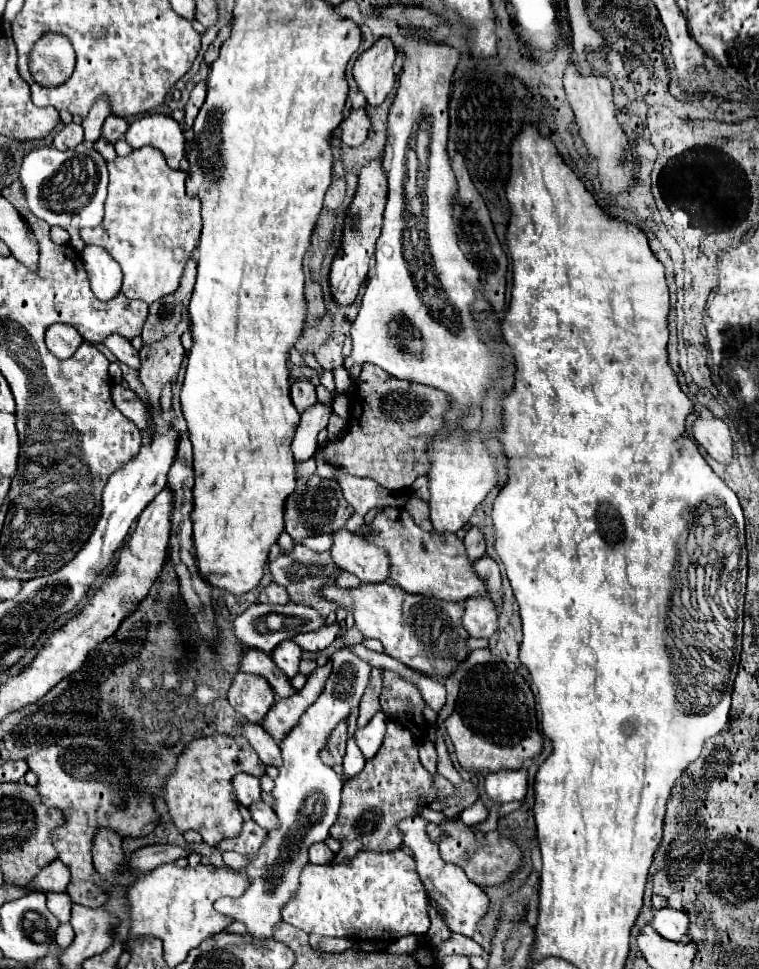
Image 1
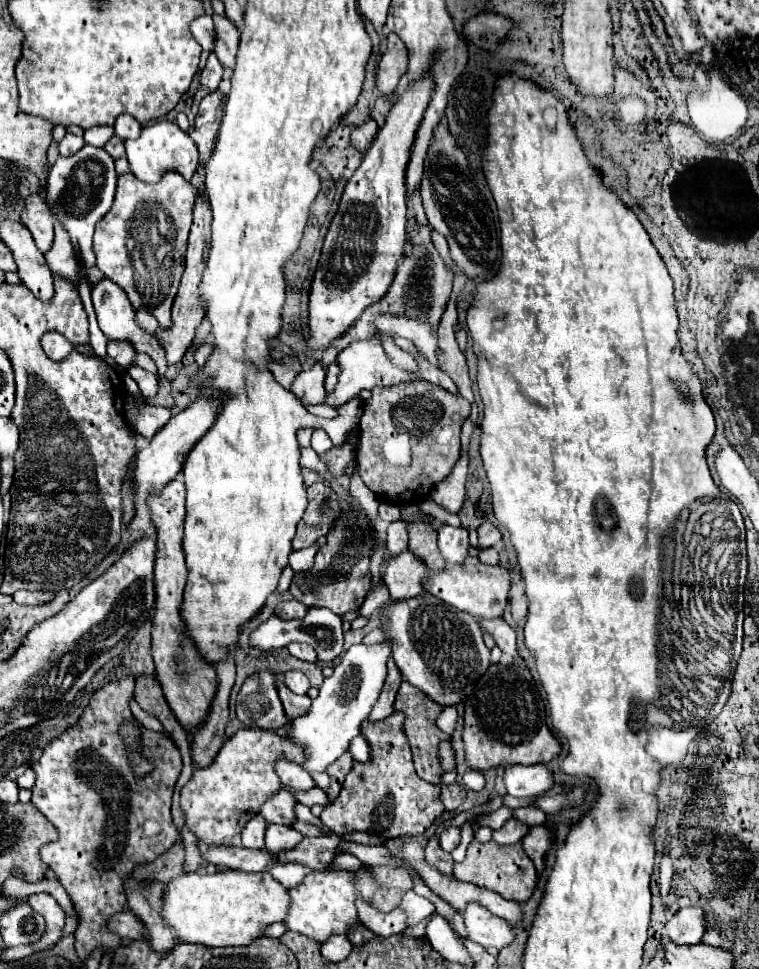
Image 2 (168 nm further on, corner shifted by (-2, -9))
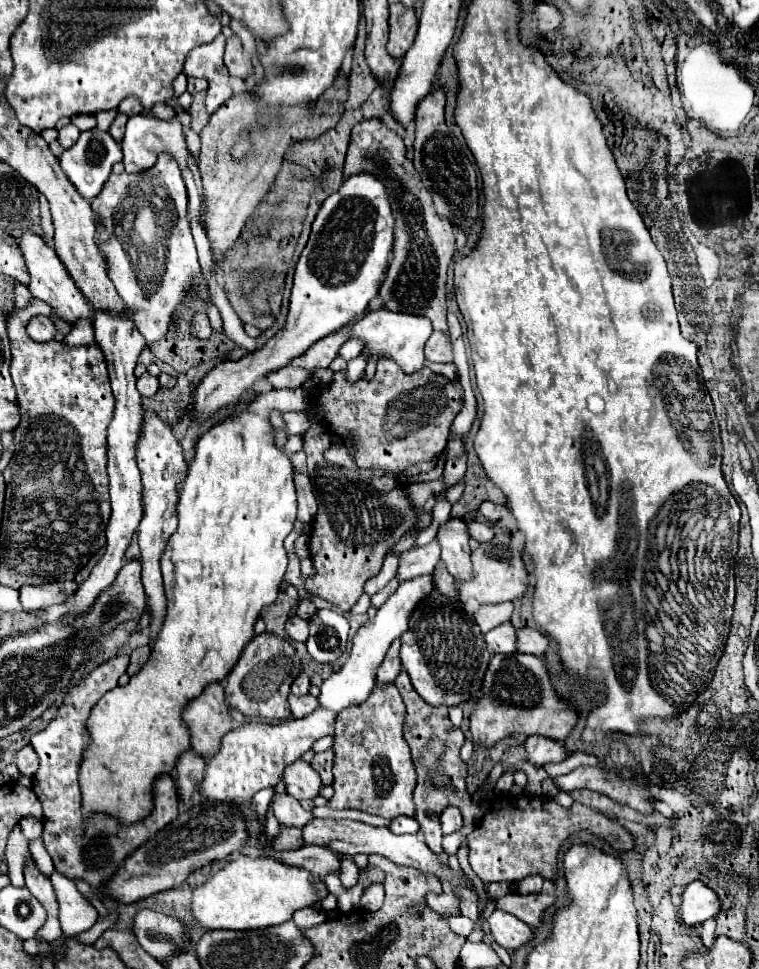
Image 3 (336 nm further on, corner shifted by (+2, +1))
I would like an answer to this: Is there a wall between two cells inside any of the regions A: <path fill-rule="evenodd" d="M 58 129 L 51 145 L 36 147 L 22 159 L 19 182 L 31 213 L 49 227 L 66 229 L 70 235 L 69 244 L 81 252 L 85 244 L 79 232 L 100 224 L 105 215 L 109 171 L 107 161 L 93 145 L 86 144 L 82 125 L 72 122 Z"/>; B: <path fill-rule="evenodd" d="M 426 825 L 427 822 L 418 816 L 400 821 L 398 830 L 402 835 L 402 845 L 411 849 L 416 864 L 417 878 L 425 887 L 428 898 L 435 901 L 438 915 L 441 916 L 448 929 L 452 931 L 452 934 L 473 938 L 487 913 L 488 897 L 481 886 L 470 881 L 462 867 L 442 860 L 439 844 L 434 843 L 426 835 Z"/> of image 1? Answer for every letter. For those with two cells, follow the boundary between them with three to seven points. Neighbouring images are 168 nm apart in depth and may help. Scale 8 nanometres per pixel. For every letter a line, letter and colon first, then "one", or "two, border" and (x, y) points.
A: two, border (84, 142), (65, 150), (60, 150), (51, 145)
B: one

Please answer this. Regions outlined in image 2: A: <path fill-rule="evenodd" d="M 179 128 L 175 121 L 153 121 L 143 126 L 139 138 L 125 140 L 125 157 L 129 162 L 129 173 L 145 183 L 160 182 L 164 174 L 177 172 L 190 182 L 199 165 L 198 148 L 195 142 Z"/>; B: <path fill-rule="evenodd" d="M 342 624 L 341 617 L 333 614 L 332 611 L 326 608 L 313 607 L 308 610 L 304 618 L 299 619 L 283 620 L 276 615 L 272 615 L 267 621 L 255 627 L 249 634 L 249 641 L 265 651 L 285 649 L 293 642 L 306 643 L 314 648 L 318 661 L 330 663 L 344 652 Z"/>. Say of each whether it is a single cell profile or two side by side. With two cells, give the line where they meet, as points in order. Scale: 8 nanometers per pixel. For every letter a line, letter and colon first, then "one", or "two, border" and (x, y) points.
A: one
B: one

